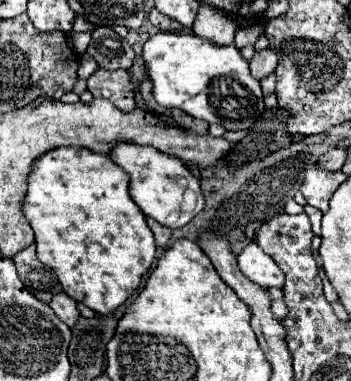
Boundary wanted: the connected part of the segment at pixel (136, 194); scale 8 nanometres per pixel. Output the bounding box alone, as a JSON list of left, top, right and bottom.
[110,143,204,229]

